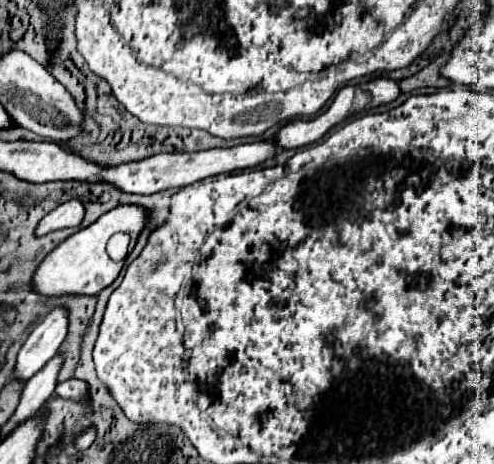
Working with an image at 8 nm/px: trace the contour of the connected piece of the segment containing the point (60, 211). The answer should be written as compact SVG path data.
M69 200L61 206L57 206L53 212L49 212L37 226L37 236L43 236L47 232L53 230L61 230L61 228L75 228L83 222L85 216L85 208L83 202L79 200Z

